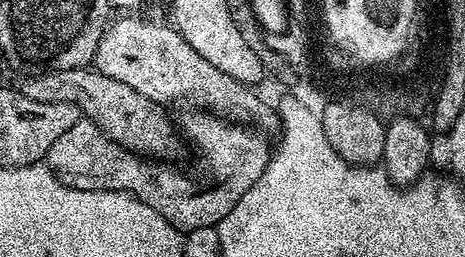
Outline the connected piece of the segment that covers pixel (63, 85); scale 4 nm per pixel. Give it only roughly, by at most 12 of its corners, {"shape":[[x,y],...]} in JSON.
{"shape":[[96,68],[33,72],[39,104],[73,102],[111,140],[177,160],[180,133],[158,103]]}

